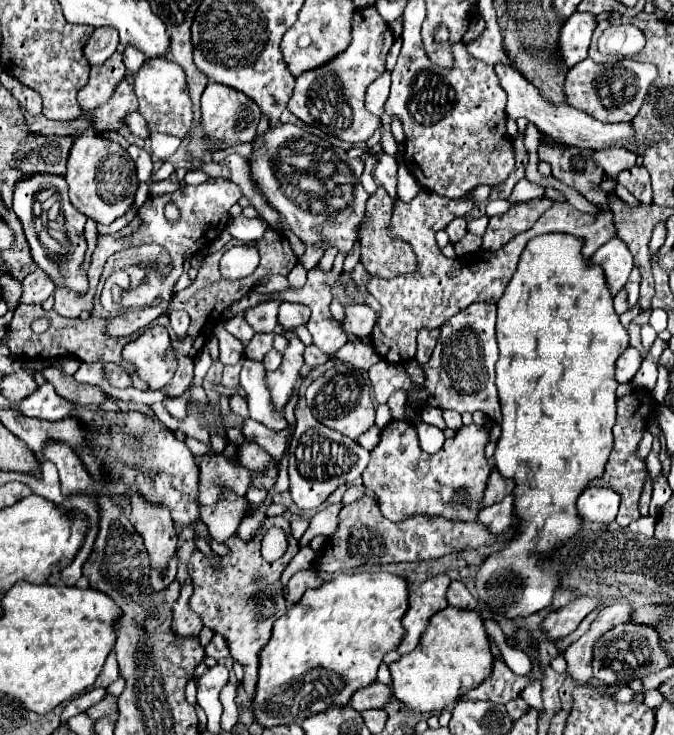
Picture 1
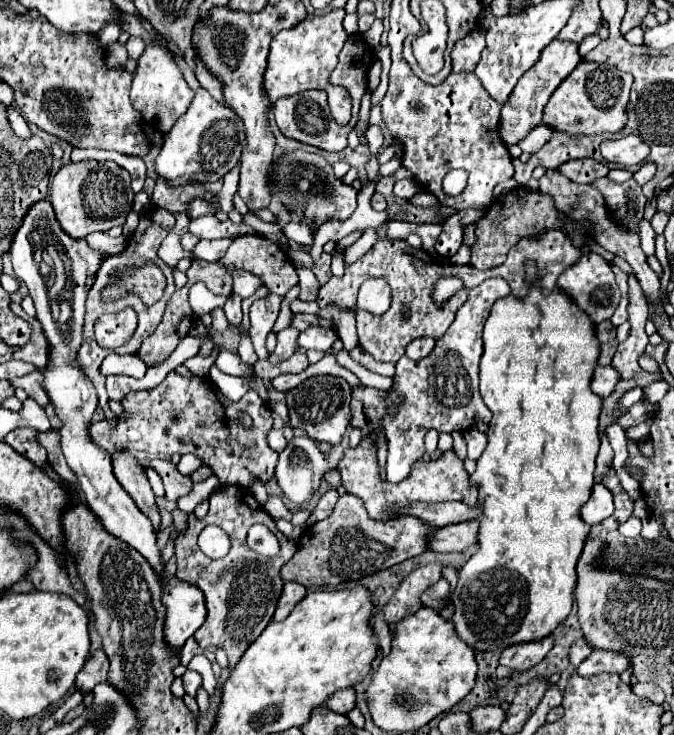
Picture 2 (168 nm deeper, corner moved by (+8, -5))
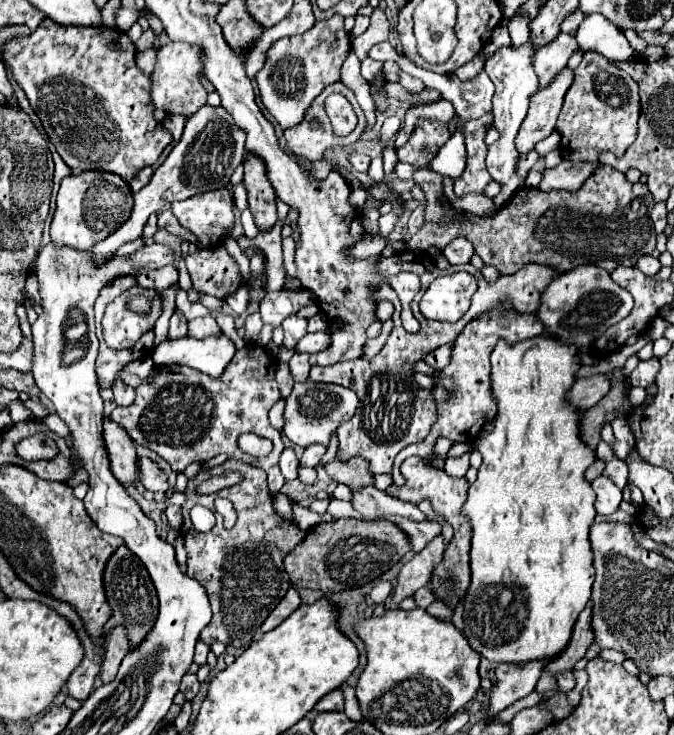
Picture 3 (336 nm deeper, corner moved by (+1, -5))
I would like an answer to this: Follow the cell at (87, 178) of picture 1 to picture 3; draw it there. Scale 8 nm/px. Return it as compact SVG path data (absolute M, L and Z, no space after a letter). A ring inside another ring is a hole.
M80 172L80 174L72 174L68 178L62 180L60 184L60 192L58 192L58 202L56 202L56 212L50 224L50 240L54 244L54 248L72 248L72 250L90 250L94 244L98 244L100 240L104 240L106 236L110 236L112 232L116 232L130 216L134 206L134 198L130 192L130 186L114 174L108 172Z

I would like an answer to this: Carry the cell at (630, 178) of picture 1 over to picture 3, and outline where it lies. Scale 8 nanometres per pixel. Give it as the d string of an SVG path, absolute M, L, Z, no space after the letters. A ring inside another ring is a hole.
M600 164L576 192L522 188L494 218L458 214L446 198L444 204L448 216L460 216L466 224L446 222L442 228L424 224L406 242L406 248L412 252L426 252L432 246L444 250L450 240L462 236L472 242L484 264L498 268L504 276L518 272L530 262L544 264L556 272L566 272L582 264L594 264L612 272L616 266L636 266L638 258L650 256L656 246L656 232L650 220L650 210L654 206L650 190L642 182L628 182L622 172L604 164Z

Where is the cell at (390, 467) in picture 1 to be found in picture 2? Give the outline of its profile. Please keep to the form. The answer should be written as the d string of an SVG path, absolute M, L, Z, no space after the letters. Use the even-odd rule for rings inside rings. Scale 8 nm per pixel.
M361 440L359 446L347 448L341 462L339 462L339 474L343 480L343 486L349 494L359 496L365 502L365 508L373 520L395 520L397 512L391 512L391 508L405 508L415 502L449 502L459 500L469 506L475 506L479 500L479 492L469 482L469 474L463 466L463 460L455 454L455 450L443 452L437 460L419 460L411 474L399 482L391 484L381 480L379 472L379 460L375 446L369 440Z

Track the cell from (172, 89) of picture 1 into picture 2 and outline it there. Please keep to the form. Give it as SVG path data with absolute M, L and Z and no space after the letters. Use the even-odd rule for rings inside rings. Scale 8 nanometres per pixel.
M147 44L145 52L137 60L137 70L133 74L133 86L131 86L131 104L141 112L143 120L161 132L169 132L177 122L177 118L189 108L193 94L195 92L187 86L171 54L159 46Z

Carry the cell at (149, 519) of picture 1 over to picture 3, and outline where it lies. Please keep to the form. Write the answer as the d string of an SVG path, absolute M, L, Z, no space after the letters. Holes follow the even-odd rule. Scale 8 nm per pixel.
M104 416L104 430L102 438L106 444L106 452L110 456L110 470L122 484L134 484L138 480L136 470L136 450L130 436L126 436L126 430L122 430L110 416Z

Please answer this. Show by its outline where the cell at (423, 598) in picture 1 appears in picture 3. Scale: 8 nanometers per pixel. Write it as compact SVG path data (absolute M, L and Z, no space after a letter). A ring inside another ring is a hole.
M438 534L420 554L416 554L410 562L402 566L396 578L396 586L392 588L390 594L390 606L398 608L398 604L414 594L418 588L430 584L432 570L436 564L440 564L444 554L444 536Z

